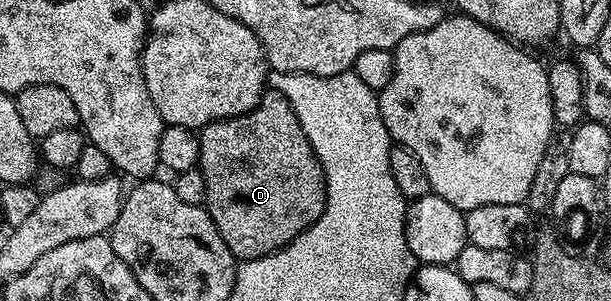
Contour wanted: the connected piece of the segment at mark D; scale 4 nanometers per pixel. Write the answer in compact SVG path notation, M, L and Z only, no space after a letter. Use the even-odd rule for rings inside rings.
M264 90L259 104L252 111L209 123L198 132L198 137L198 169L205 177L205 206L213 225L217 225L217 233L221 233L236 260L260 259L279 251L302 231L309 229L317 217L321 217L327 200L323 170L309 145L309 137L305 137L301 129L297 113L293 113L293 105L289 105L287 98L279 91Z

